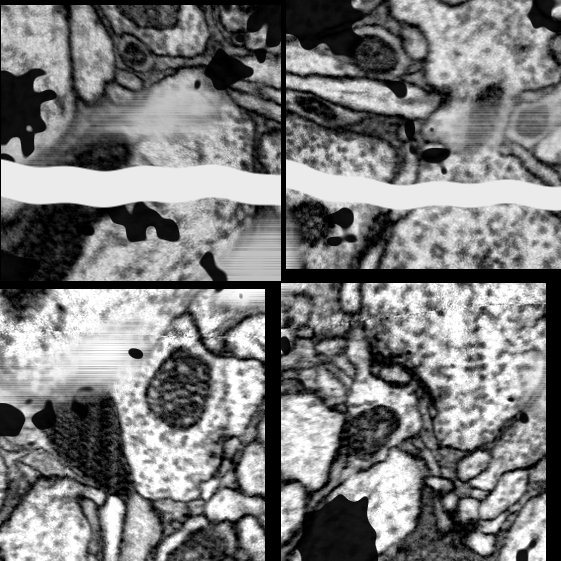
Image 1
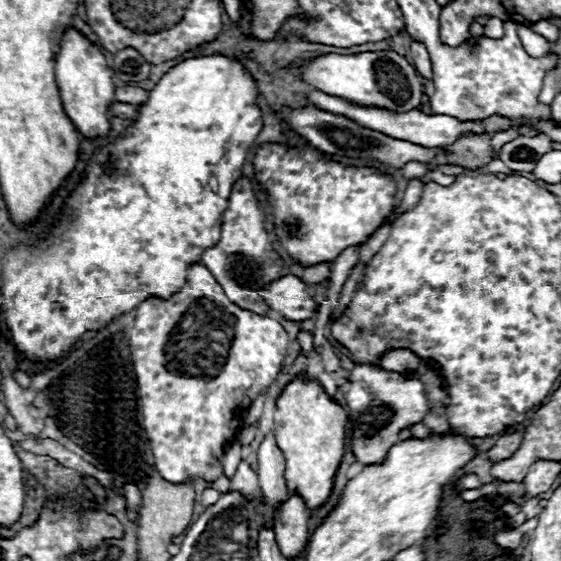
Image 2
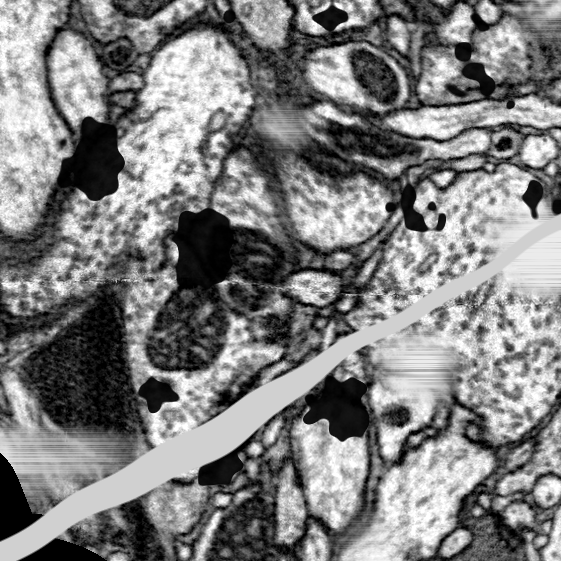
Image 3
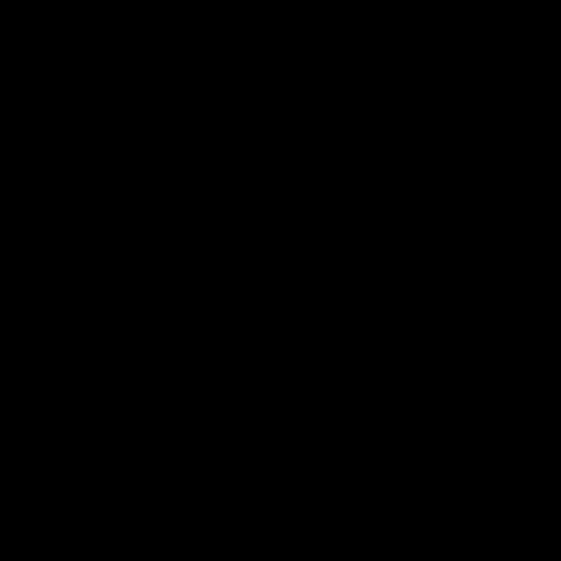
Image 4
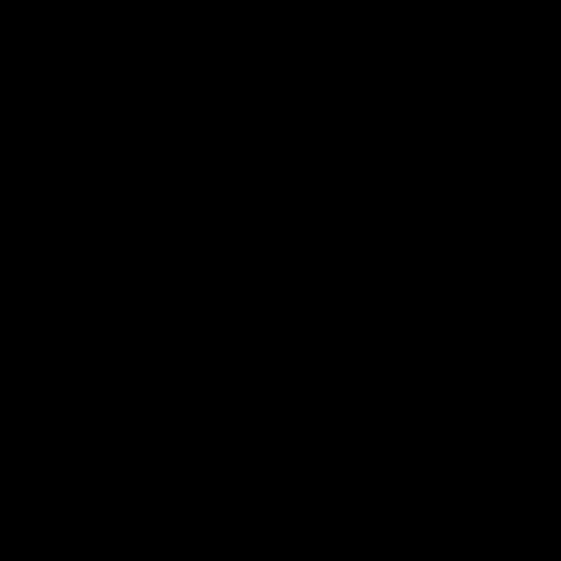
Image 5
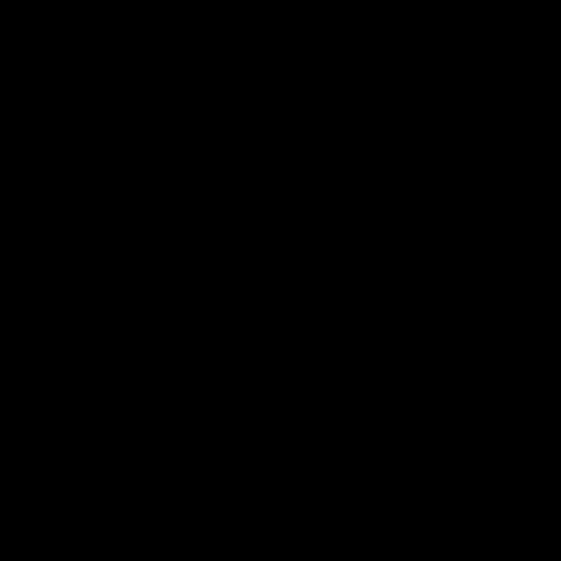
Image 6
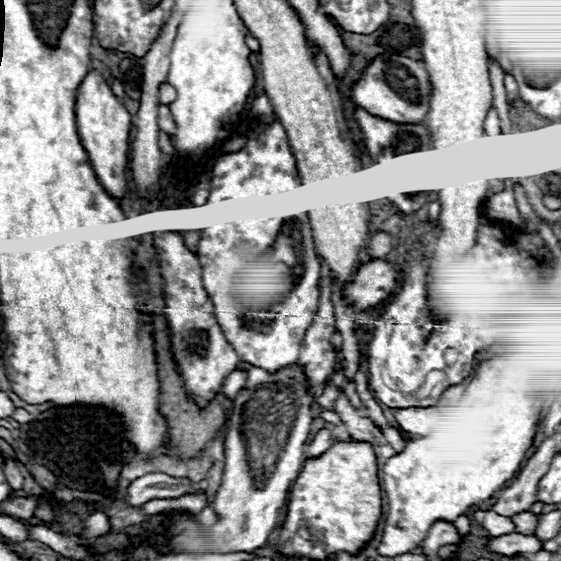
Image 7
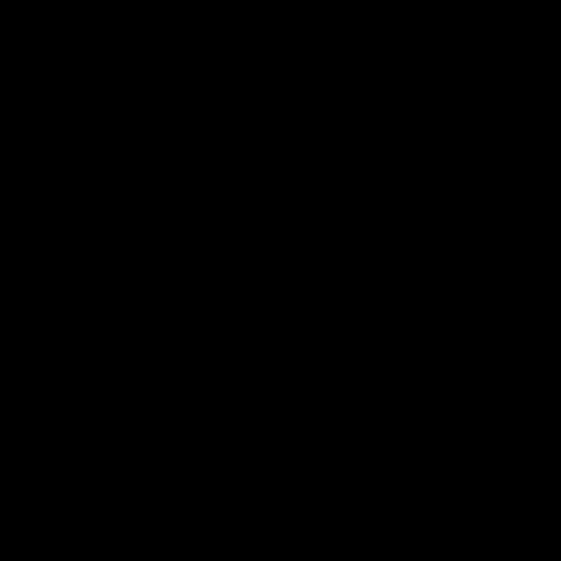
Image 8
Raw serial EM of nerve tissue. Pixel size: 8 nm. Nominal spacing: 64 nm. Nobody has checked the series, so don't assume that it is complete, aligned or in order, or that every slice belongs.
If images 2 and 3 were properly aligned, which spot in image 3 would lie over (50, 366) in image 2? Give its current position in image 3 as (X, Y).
(36, 339)

